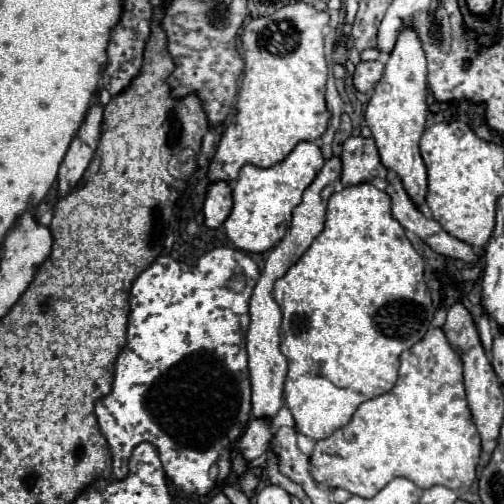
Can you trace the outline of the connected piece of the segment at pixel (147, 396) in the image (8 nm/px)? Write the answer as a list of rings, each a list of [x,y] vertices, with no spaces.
[[[217,247],[213,251],[209,251],[207,255],[203,255],[195,267],[185,265],[183,261],[175,261],[173,257],[157,257],[155,263],[151,267],[147,267],[131,285],[131,293],[129,293],[129,325],[127,325],[127,345],[125,349],[119,353],[117,361],[115,361],[115,381],[113,381],[113,389],[107,397],[99,399],[95,403],[95,417],[99,421],[99,431],[101,435],[107,439],[109,443],[109,451],[111,457],[115,461],[112,475],[113,479],[122,480],[127,475],[127,463],[129,457],[133,453],[133,449],[147,441],[153,447],[157,447],[157,453],[161,457],[163,469],[167,473],[167,477],[171,477],[171,481],[185,493],[195,493],[195,495],[207,495],[209,491],[213,491],[221,481],[225,481],[225,477],[231,471],[231,459],[221,459],[221,455],[225,451],[231,449],[231,445],[241,437],[245,425],[249,423],[251,417],[251,383],[249,383],[249,369],[247,369],[247,351],[245,351],[245,335],[247,335],[247,327],[249,327],[249,299],[253,293],[253,287],[259,279],[259,267],[257,263],[243,251],[239,249],[231,249],[231,247]]]

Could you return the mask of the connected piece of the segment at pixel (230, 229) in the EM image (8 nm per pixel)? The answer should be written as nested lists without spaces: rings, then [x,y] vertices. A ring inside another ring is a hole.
[[[299,143],[281,163],[261,169],[245,165],[233,187],[233,209],[223,227],[235,247],[249,253],[263,253],[279,243],[291,223],[291,211],[301,203],[303,191],[313,183],[325,159],[315,143]]]

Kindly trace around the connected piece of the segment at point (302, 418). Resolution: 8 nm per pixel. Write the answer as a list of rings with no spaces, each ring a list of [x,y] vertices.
[[[361,183],[361,185],[349,185],[339,193],[333,193],[329,197],[329,205],[327,205],[327,221],[325,221],[325,229],[323,233],[311,243],[311,247],[303,253],[303,257],[289,267],[289,271],[275,281],[273,287],[273,297],[279,303],[281,311],[283,311],[283,325],[281,325],[281,353],[287,357],[289,361],[289,373],[285,377],[285,403],[291,409],[293,417],[295,417],[295,427],[319,441],[329,437],[333,431],[337,431],[337,427],[343,427],[345,423],[349,423],[353,411],[357,409],[357,405],[361,405],[365,399],[373,399],[377,395],[383,395],[385,391],[389,391],[395,381],[397,381],[397,369],[399,369],[399,355],[403,351],[407,351],[409,347],[413,347],[429,329],[431,319],[433,319],[433,305],[431,305],[431,295],[429,289],[425,285],[423,279],[423,259],[421,255],[413,249],[411,241],[405,235],[405,229],[401,227],[401,223],[391,215],[391,197],[385,191],[379,191],[375,185],[371,183]]]

